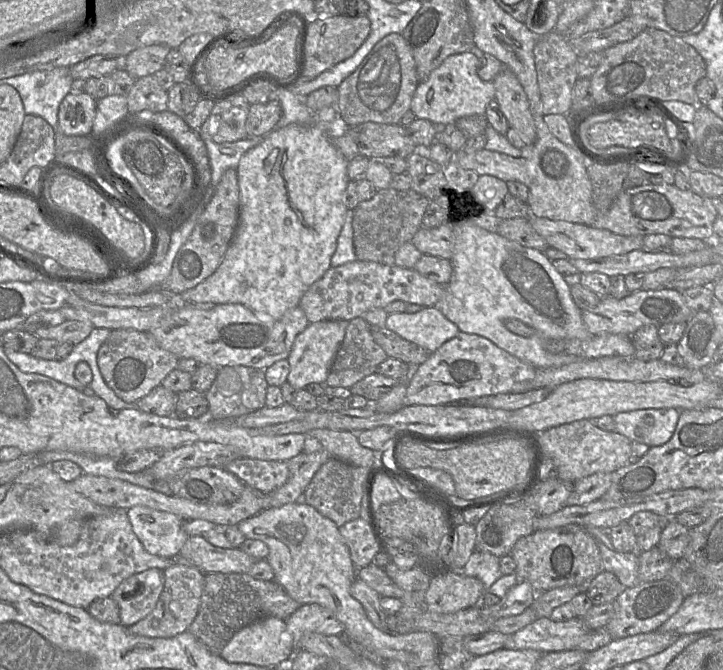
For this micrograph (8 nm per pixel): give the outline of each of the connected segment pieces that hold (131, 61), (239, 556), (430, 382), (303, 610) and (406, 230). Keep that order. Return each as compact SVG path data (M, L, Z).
M161 44L137 48L123 58L123 69L134 78L153 75L164 68L170 50L171 48Z
M189 536L179 556L204 574L248 573L257 561L240 548L216 547L202 536Z
M459 331L453 338L432 352L425 362L413 368L407 381L404 406L415 404L446 405L497 394L527 392L532 390L532 379L535 372L534 367L499 348L487 338Z
M304 604L286 620L286 629L291 635L294 653L301 649L300 640L309 632L330 636L343 636L344 625L328 609L318 604Z
M413 189L377 190L373 198L360 201L353 211L353 245L357 259L381 262L385 255L394 255L406 242L411 242L422 227L422 220L430 200Z

